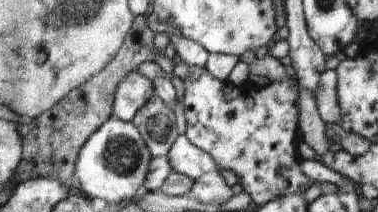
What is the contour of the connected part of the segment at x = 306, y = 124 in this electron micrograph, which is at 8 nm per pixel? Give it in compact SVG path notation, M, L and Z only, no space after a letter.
M301 88L300 95L300 130L302 140L306 142L319 156L328 152L331 141L326 136L325 122L317 109L316 94L309 88Z

